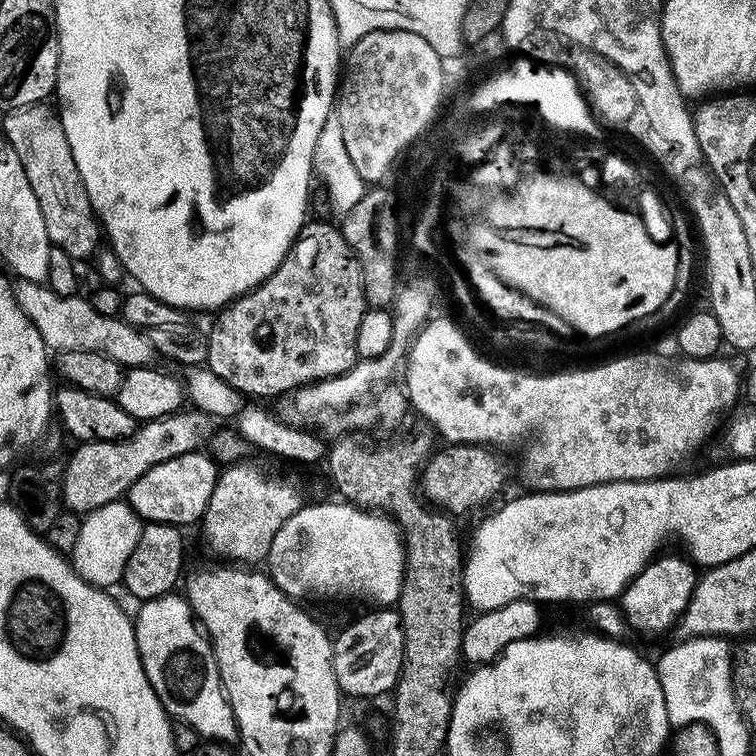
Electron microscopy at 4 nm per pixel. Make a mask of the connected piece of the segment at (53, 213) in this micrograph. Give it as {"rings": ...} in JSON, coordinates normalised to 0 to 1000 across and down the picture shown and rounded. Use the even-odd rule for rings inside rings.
{"rings":[[[54,135],[7,147],[5,180],[11,184],[7,187],[9,194],[24,204],[29,225],[34,225],[34,237],[50,261],[50,274],[56,276],[61,310],[69,327],[87,331],[94,344],[120,345],[135,323],[135,298],[127,290],[127,280],[114,257],[108,230],[103,230],[93,188],[87,188],[87,172],[79,160],[79,149],[73,142],[63,140]]]}

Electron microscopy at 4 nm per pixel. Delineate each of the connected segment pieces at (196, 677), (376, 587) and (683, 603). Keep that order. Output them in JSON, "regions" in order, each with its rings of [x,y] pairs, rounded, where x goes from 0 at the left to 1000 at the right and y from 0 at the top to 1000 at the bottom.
{"regions":[[[[233,787],[189,795],[177,810],[180,853],[193,897],[224,948],[257,960],[270,979],[311,980],[315,964],[310,939],[302,933],[302,921],[291,901],[280,848],[267,835],[247,792]]],[[[448,665],[398,669],[357,717],[353,761],[393,796],[471,792],[481,802],[522,800],[534,769],[529,698],[517,683]]],[[[873,733],[854,747],[832,770],[817,794],[817,803],[831,823],[832,832],[847,836],[878,836],[890,829],[907,807],[913,791],[921,779],[923,766],[922,747],[914,739],[899,735]]]]}

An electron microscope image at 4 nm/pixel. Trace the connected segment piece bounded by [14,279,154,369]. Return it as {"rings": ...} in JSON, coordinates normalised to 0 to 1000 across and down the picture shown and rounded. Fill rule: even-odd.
{"rings":[[[29,369],[20,372],[19,385],[29,415],[34,415],[40,426],[45,426],[50,442],[56,442],[60,460],[70,467],[119,463],[151,474],[151,479],[156,479],[165,488],[188,487],[202,480],[204,467],[194,443],[187,435],[171,431],[157,418],[130,415],[120,396],[111,393],[110,397],[110,390],[106,389],[78,392],[71,389],[71,384],[65,381],[62,374],[46,376]]]}

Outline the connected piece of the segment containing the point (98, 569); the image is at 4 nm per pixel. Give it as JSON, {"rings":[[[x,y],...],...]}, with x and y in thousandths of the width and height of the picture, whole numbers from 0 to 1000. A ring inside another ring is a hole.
{"rings":[[[168,664],[142,667],[115,679],[108,687],[103,717],[98,717],[98,728],[93,731],[95,753],[127,778],[143,780],[147,772],[157,774],[164,765],[167,743],[172,743],[172,731],[183,722],[187,697],[185,683]]]}

